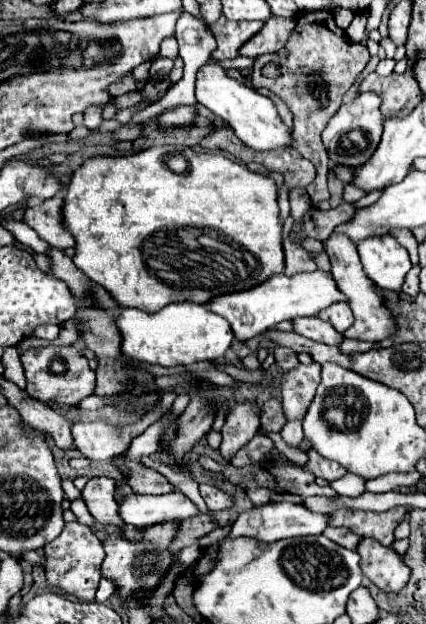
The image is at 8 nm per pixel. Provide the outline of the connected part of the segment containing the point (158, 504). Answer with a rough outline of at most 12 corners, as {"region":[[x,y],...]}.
{"region":[[180,491],[168,495],[128,493],[118,505],[134,527],[198,515]]}

